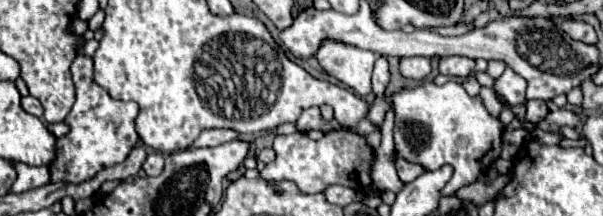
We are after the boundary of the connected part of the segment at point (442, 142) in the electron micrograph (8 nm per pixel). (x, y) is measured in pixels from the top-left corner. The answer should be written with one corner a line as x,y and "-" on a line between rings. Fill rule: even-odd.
424,82
406,90
406,100
394,100
396,126
394,144
400,158
422,164
426,170
436,170
442,164
454,168
454,178
446,184
444,194
456,194
464,184
474,182
500,156
502,150
502,122
488,114
480,98
470,98
456,82
436,86

